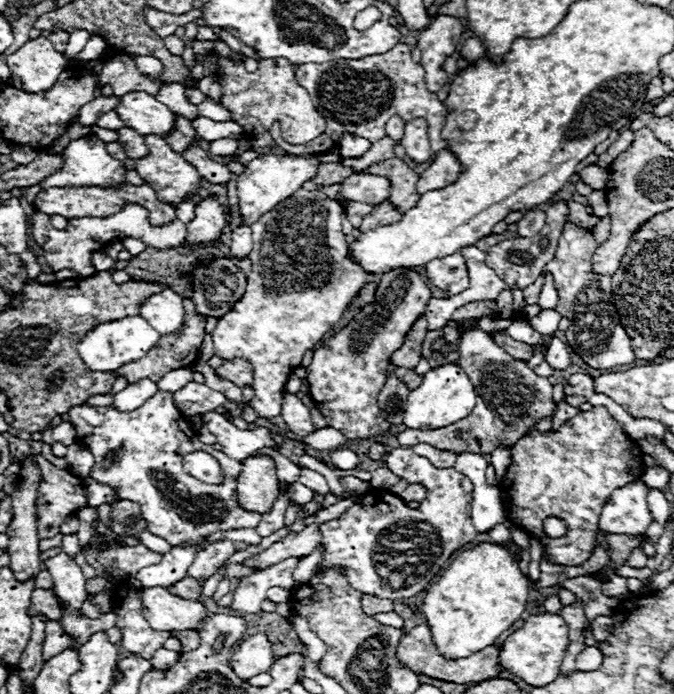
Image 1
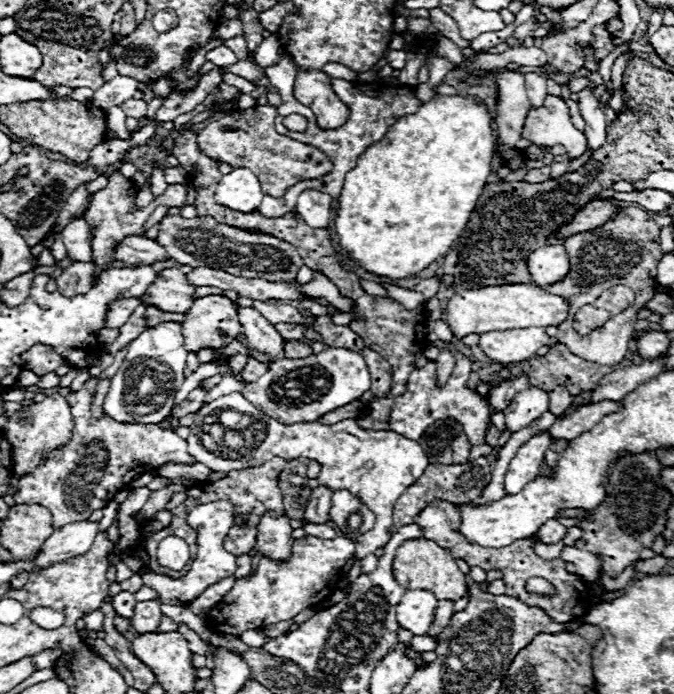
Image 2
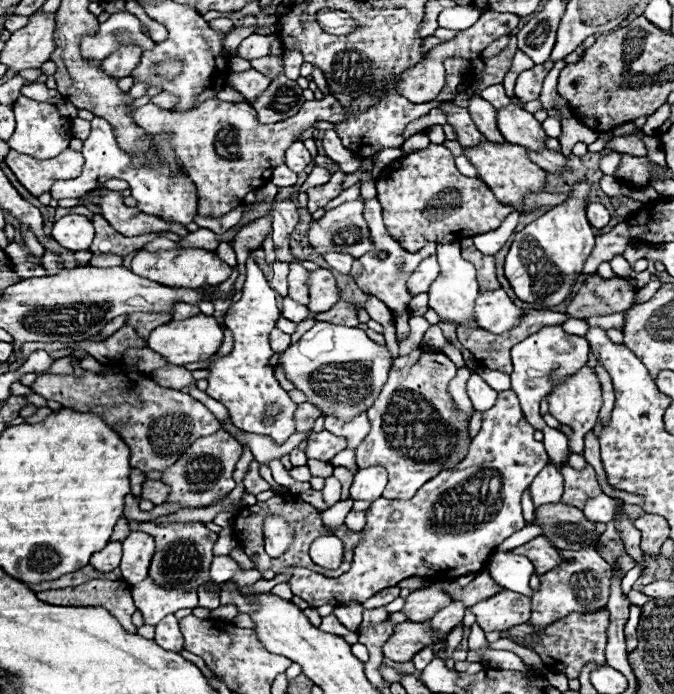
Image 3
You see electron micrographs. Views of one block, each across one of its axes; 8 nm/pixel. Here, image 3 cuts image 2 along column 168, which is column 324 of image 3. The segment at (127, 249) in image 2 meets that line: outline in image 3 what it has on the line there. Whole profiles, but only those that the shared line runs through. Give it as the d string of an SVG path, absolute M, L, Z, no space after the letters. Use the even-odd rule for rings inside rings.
M328 252L324 254L326 262L330 264L330 268L338 270L340 274L350 274L350 268L352 268L352 262L354 258L350 254L340 254L340 252Z

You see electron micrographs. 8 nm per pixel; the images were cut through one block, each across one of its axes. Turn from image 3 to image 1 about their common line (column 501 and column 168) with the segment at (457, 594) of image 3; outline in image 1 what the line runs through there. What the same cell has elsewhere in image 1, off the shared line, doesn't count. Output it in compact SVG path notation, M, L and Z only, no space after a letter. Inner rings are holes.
M186 576L178 584L172 584L168 588L168 592L174 594L174 596L182 596L184 600L196 600L202 592L202 586L198 586L196 580L190 580L190 576Z

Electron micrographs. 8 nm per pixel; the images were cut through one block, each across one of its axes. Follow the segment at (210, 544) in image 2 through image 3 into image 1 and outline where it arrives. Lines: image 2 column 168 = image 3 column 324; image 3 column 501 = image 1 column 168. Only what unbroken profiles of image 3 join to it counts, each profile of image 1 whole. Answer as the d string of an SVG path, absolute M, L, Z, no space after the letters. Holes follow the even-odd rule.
M158 391L130 414L118 412L110 406L78 406L68 414L76 428L76 440L84 444L94 456L90 476L100 484L108 484L118 494L118 500L138 502L150 534L166 540L172 546L184 546L186 542L200 542L214 532L258 526L262 514L244 510L236 498L240 462L230 460L224 452L202 444L188 420L172 404L170 392ZM108 450L116 450L120 454L120 462L112 470L102 468L102 458ZM198 450L208 452L218 460L224 472L222 484L204 484L184 472L184 456Z

